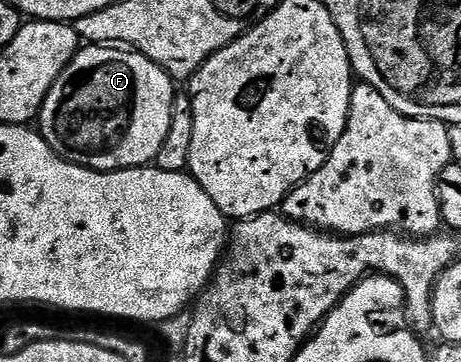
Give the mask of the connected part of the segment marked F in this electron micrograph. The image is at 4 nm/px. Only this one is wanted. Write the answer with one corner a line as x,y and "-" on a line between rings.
86,45
69,61
41,106
39,133
56,154
92,170
150,165
171,128
173,86
168,72
136,50

